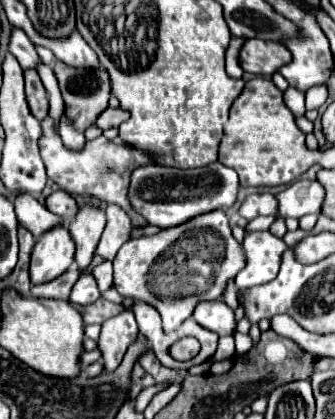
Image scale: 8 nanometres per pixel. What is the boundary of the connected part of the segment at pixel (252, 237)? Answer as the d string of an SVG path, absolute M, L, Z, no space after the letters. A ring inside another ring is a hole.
M249 231L243 237L243 251L247 257L247 265L235 279L237 287L267 283L277 277L281 251L285 251L283 239L277 239L269 231Z

